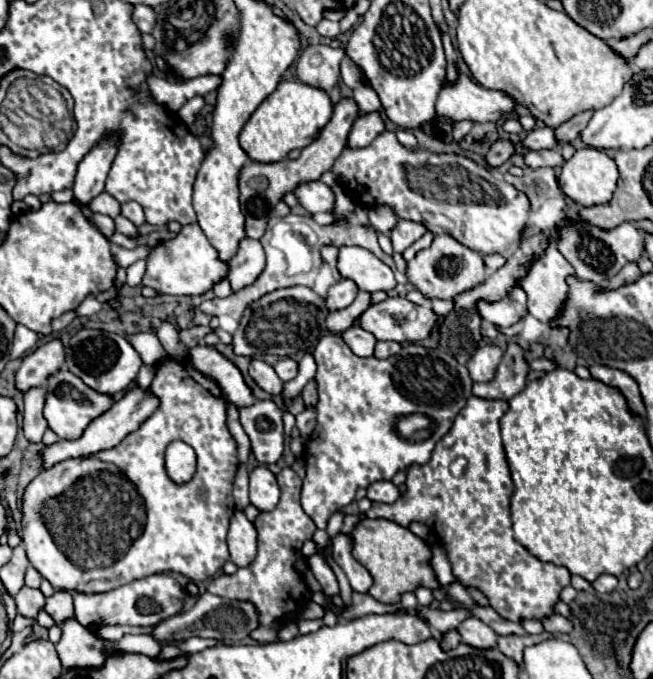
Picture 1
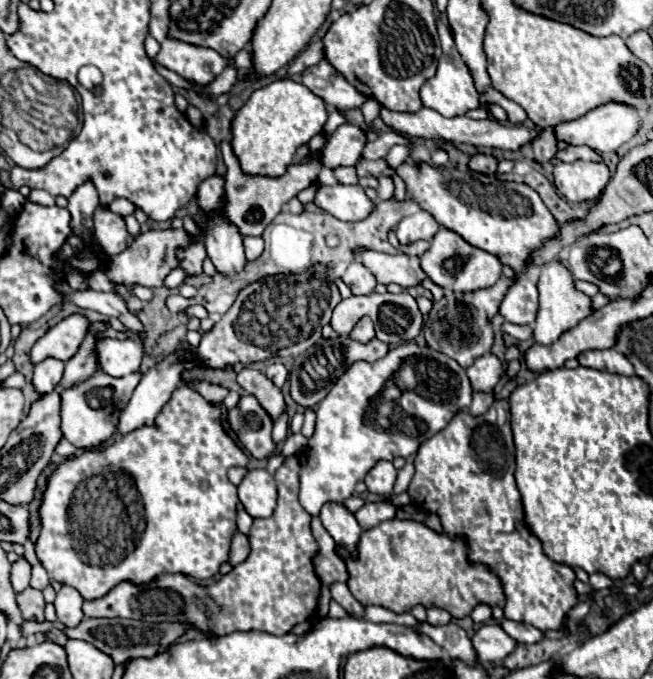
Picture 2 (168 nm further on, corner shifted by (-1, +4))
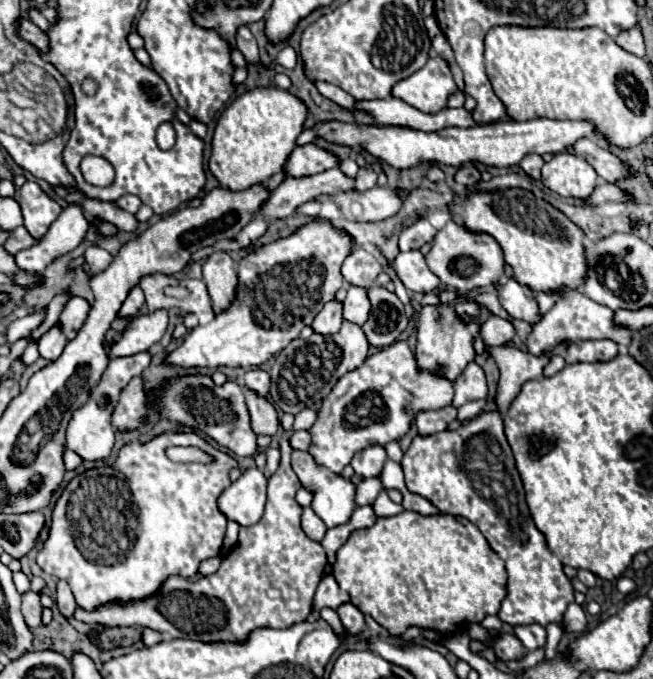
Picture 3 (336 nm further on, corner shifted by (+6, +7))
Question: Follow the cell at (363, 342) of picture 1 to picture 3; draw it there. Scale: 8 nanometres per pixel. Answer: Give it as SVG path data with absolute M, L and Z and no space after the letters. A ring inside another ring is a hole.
M349 286L347 298L343 300L343 318L351 324L363 326L369 316L369 308L371 308L371 304L367 298L367 290Z

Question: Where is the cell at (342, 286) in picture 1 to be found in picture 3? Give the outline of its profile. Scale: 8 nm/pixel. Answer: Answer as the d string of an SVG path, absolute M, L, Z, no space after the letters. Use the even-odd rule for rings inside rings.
M355 248L341 266L341 276L351 286L361 286L361 288L369 288L379 272L381 272L381 264L377 262L377 258L365 252L363 248Z

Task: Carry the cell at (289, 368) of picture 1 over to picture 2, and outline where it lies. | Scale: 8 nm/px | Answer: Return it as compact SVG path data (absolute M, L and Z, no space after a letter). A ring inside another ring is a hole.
M272 363L272 365L268 365L266 371L264 371L264 375L266 375L276 387L282 387L282 385L286 383L286 379L288 379L288 371L286 371L286 367L284 367L282 363Z

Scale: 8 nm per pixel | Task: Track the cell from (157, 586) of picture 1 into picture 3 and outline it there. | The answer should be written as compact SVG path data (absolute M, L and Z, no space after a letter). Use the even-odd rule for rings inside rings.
M285 430L279 450L281 450L281 462L277 472L269 478L267 488L267 504L265 514L257 524L243 526L239 530L239 542L231 548L229 556L223 558L221 568L211 576L201 576L199 580L189 580L181 576L169 576L163 586L143 598L143 600L129 600L129 602L107 602L93 610L83 610L77 607L74 618L85 624L101 624L101 626L145 626L151 630L157 630L161 634L169 634L171 638L189 638L189 640L201 640L201 642L241 642L247 638L247 634L255 628L289 628L297 622L303 622L313 604L313 594L317 584L323 578L323 568L327 564L325 550L319 542L307 538L307 534L301 528L301 506L295 502L295 492L301 486L297 474L291 468L291 444L289 438L295 430Z

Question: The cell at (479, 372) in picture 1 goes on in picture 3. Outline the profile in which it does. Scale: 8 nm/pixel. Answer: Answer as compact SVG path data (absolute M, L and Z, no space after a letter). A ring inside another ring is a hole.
M469 362L467 368L461 372L461 376L455 380L455 398L451 404L459 408L469 400L479 400L485 396L487 396L485 372L477 362Z

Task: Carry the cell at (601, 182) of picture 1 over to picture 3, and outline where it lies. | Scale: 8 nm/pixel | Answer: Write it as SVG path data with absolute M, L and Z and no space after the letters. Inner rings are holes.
M569 152L555 154L541 170L541 182L563 198L589 198L599 176L591 164Z

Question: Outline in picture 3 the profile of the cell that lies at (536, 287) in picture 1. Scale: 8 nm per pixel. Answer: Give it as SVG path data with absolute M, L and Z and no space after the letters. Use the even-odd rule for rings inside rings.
M567 292L565 296L561 296L555 306L539 320L533 324L531 334L527 336L527 350L533 352L535 356L539 356L541 352L555 348L557 344L561 344L561 340L569 340L569 342L579 342L579 340L597 340L597 338L609 338L615 340L621 348L625 348L629 344L629 332L625 332L625 328L613 328L613 310L607 306L601 306L593 300L589 300L585 294L581 292Z

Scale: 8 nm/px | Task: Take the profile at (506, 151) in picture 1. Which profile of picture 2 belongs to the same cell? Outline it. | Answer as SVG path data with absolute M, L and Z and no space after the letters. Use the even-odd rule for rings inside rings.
M474 155L470 159L470 169L476 173L484 173L484 175L494 175L498 167L498 161L492 155Z

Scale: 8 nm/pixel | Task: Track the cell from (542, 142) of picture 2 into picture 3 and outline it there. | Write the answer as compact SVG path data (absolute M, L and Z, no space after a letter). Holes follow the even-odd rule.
M529 154L529 156L525 156L523 160L521 160L521 168L533 178L533 180L539 180L541 178L541 168L543 168L543 158L539 156L539 154Z

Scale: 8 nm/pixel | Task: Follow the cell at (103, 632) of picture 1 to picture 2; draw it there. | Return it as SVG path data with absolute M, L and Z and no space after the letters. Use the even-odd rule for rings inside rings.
M62 585L62 589L56 593L56 613L58 613L58 621L64 623L66 627L76 627L84 615L82 615L82 595L68 585Z

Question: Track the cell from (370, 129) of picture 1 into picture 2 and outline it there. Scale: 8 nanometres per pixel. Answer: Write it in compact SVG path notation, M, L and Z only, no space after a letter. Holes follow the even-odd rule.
M344 123L328 137L326 145L320 151L320 163L322 167L328 169L356 165L360 161L364 145L366 145L364 131L352 123Z

